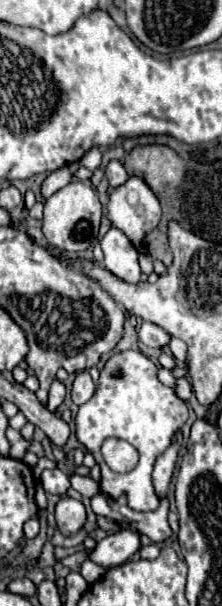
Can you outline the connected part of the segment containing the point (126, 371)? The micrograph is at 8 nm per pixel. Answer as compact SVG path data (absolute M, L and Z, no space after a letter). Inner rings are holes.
M125 350L111 356L101 368L95 396L87 404L79 406L75 416L77 440L95 456L101 468L101 482L99 482L101 492L111 500L117 500L123 492L127 492L127 506L135 512L157 510L159 498L155 494L151 480L155 460L159 454L167 450L173 434L181 430L181 426L189 418L187 404L179 400L179 396L175 396L173 388L159 382L157 370L159 368L139 350ZM117 368L123 372L121 378L111 376L111 372L115 372ZM107 438L121 438L137 448L139 462L131 472L119 474L105 464L101 456L101 444Z

